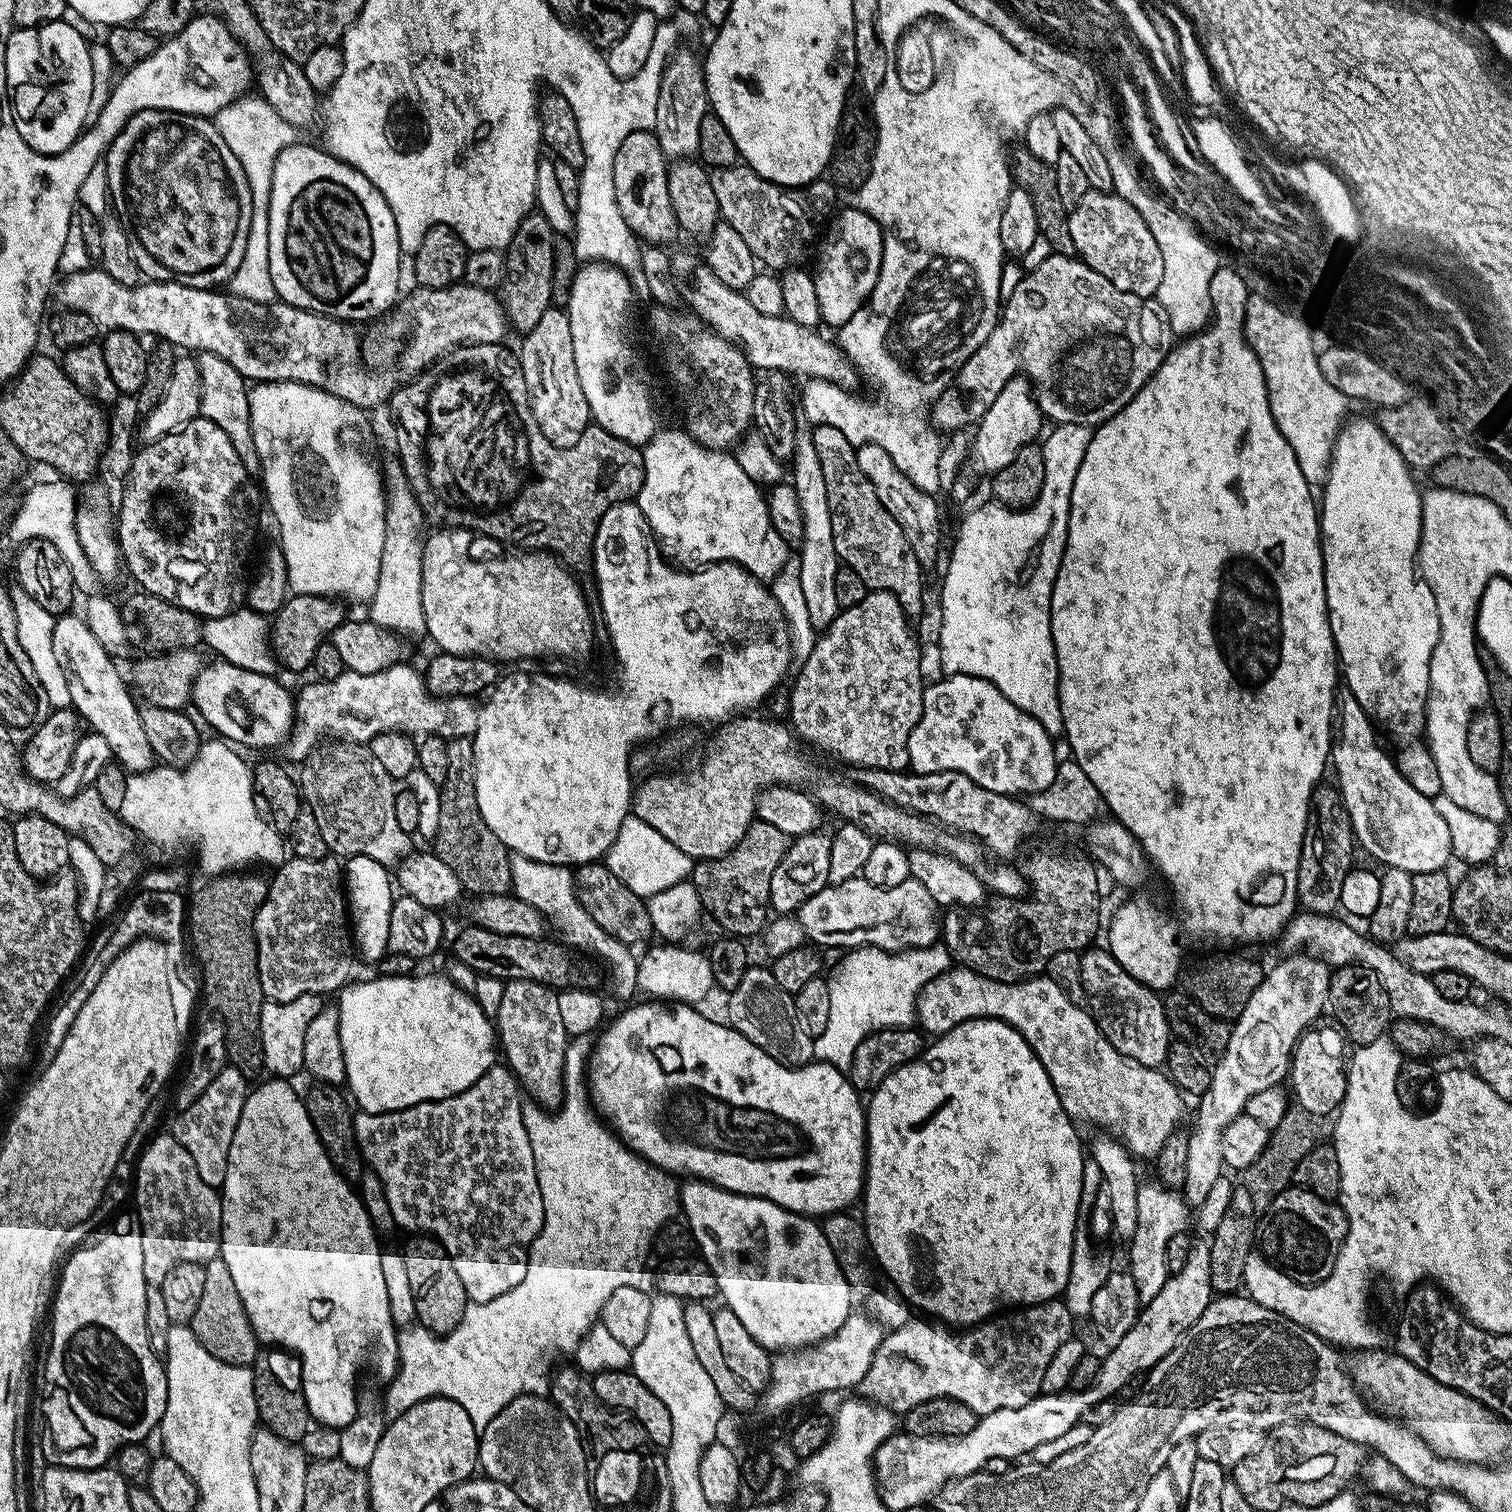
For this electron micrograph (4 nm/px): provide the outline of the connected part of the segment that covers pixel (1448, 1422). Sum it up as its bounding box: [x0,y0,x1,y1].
[1350,1351,1509,1466]

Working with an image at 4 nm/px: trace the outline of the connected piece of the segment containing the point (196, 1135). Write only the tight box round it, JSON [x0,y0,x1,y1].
[170,1066,250,1189]

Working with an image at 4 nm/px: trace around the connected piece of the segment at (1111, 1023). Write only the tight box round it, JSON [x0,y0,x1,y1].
[1079,947,1170,1068]

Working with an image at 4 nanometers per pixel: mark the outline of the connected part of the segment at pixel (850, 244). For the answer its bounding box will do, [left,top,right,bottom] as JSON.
[814,206,884,330]

